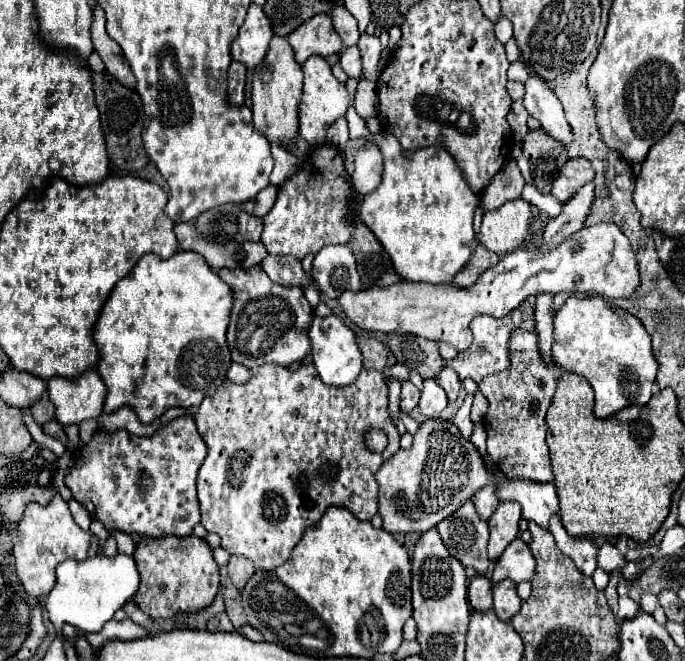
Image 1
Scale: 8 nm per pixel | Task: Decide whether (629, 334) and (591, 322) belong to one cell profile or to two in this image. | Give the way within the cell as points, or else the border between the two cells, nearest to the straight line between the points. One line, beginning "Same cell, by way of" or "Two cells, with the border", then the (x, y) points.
Same cell, by way of (632, 337), (617, 341)

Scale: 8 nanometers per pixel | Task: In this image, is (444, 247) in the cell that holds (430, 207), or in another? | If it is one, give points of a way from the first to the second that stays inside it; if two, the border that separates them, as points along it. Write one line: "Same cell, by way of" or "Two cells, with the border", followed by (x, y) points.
Same cell, by way of (448, 243)

